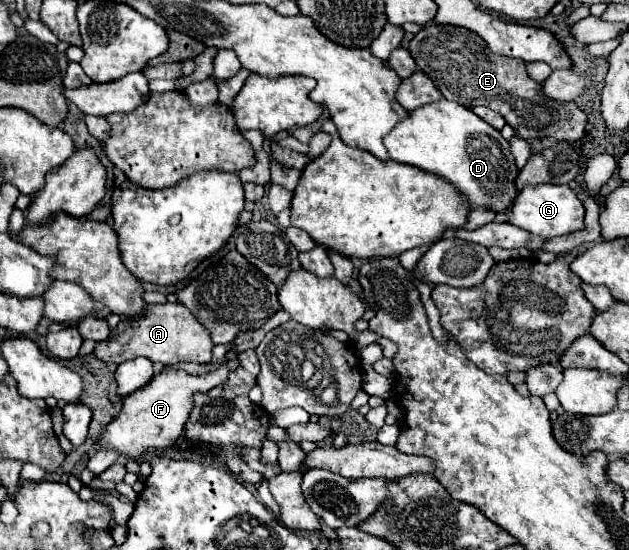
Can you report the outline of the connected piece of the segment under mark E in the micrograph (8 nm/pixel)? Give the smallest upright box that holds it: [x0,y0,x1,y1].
[410,22,588,142]

